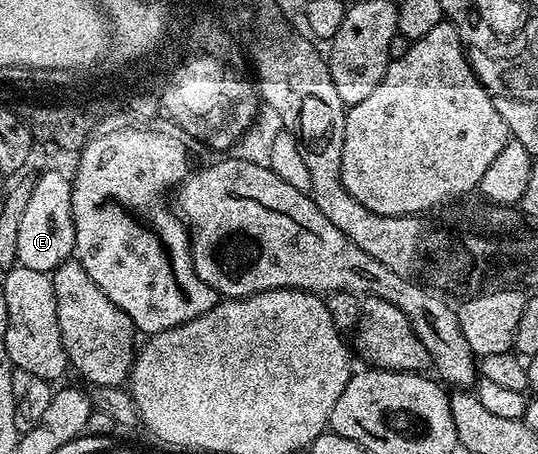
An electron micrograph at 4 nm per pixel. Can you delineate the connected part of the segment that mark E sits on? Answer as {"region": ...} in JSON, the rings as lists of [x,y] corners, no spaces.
{"region":[[[55,170],[41,175],[36,184],[34,182],[32,185],[17,235],[17,259],[22,267],[47,274],[70,259],[74,253],[76,236],[70,200],[71,192],[72,181]]]}

